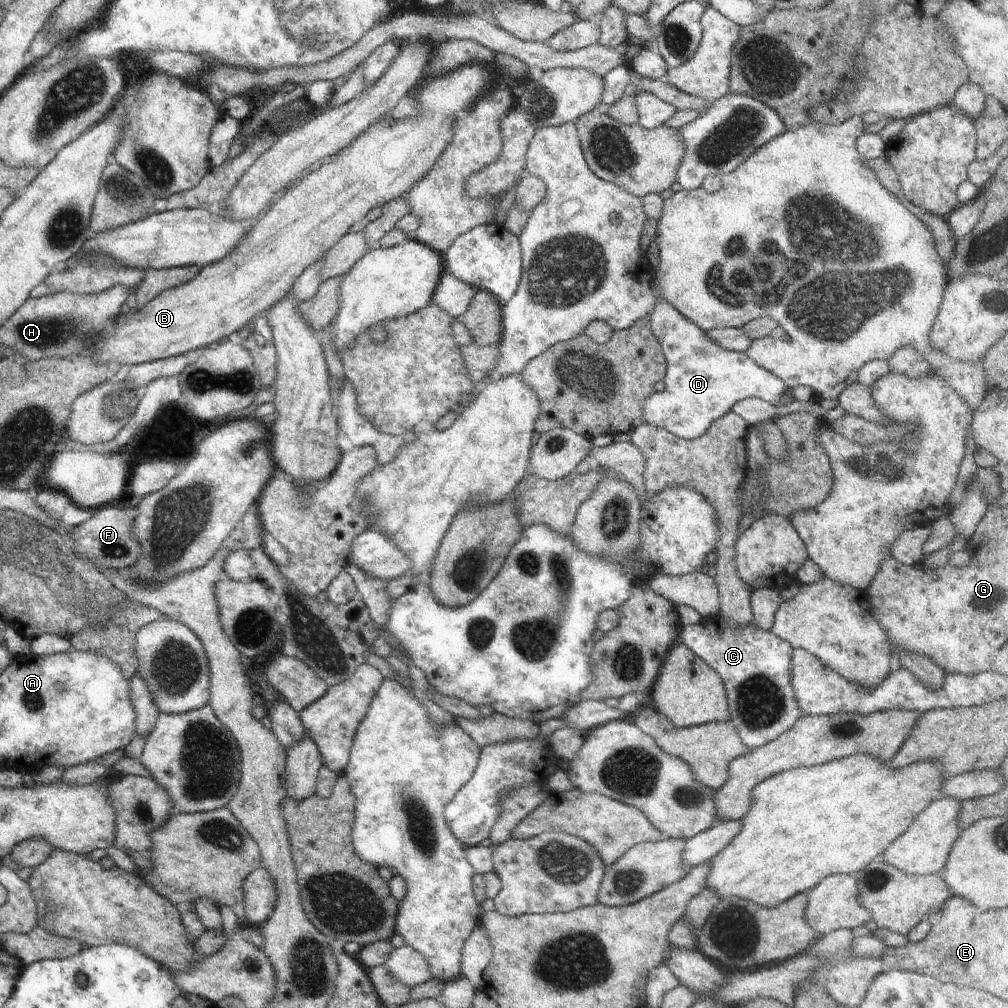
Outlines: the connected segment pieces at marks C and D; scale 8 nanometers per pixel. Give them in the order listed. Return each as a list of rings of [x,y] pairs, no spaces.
[[[706,617],[693,625],[680,628],[678,641],[696,653],[723,680],[731,721],[734,723],[740,740],[752,749],[764,746],[776,737],[782,736],[803,715],[795,697],[792,682],[792,657],[794,648],[771,630],[758,628],[754,623],[739,625],[719,617]]]
[[[663,299],[657,302],[650,320],[651,330],[666,359],[667,371],[663,378],[664,391],[654,392],[645,402],[643,413],[646,423],[683,439],[695,439],[742,399],[761,398],[778,406],[779,398],[788,393],[790,388],[777,376],[760,368],[745,352],[718,346],[703,329]]]

